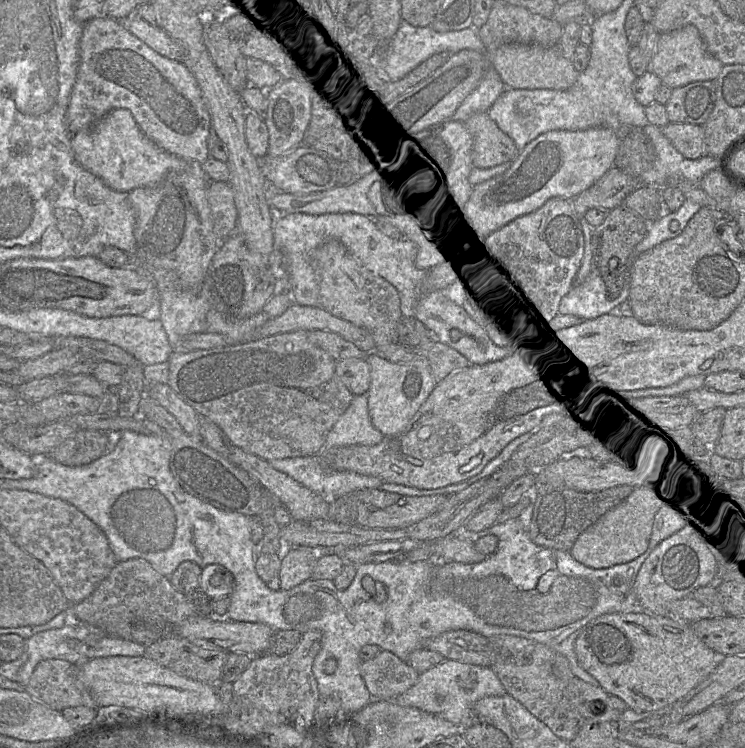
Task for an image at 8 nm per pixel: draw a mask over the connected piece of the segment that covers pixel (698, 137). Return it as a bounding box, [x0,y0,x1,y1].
[661,123,706,159]

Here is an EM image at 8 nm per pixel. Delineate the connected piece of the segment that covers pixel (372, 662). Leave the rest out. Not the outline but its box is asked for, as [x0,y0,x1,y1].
[360,650,419,702]

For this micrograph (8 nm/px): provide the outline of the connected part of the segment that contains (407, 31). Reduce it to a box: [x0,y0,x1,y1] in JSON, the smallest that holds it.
[369,21,487,87]

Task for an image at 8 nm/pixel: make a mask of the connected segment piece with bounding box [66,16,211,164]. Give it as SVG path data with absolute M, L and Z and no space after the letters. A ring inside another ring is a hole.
M98 16L83 25L80 62L66 112L68 128L75 135L117 108L130 110L144 134L164 151L201 164L208 159L211 114L193 73L183 62L167 58L153 50L127 30L122 21Z

